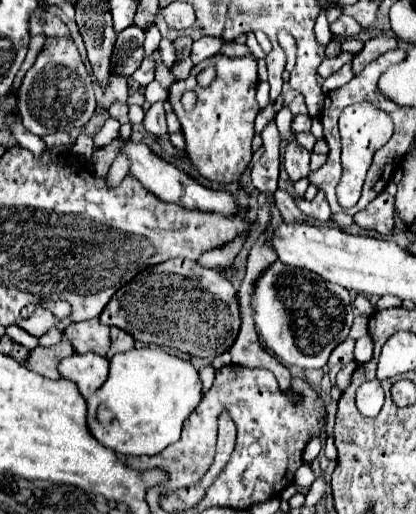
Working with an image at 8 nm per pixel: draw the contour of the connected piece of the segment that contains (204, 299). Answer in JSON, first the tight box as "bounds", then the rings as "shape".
{"bounds":[100,257,240,361],"shape":[[[178,257],[138,273],[110,299],[100,321],[124,329],[140,343],[170,347],[210,361],[234,343],[240,329],[240,311],[236,289],[222,273]]]}

